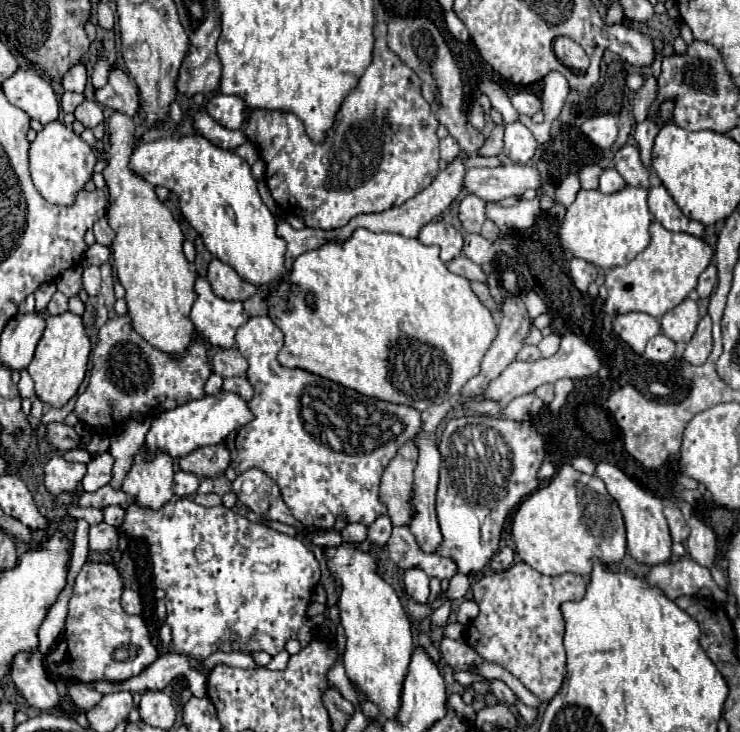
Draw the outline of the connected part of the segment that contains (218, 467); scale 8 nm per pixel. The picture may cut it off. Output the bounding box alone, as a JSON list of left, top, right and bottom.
[177,444,229,478]

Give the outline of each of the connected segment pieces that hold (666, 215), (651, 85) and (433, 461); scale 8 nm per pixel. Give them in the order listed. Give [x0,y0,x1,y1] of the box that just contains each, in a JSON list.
[[649,184,705,238],[633,78,657,124],[409,402,455,552]]

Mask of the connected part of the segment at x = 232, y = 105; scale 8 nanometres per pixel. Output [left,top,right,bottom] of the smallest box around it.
[207,94,249,130]

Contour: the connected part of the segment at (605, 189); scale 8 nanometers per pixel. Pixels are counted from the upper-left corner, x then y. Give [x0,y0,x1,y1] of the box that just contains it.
[599,168,627,194]

